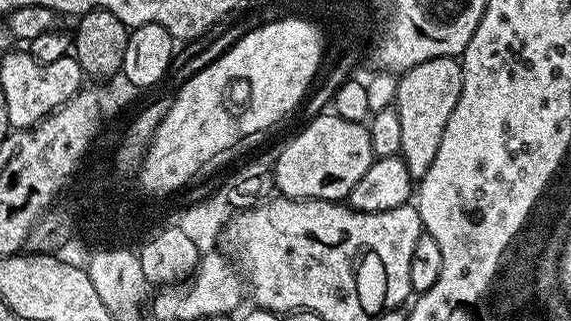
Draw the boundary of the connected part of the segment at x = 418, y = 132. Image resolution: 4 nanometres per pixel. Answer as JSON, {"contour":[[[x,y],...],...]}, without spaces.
{"contour":[[[433,58],[424,64],[416,64],[399,77],[393,107],[398,111],[400,120],[400,157],[406,163],[411,179],[421,180],[424,172],[436,158],[436,148],[440,148],[440,136],[444,136],[444,124],[448,124],[448,116],[452,116],[452,108],[456,108],[456,100],[460,100],[462,87],[462,64],[458,58]]]}

